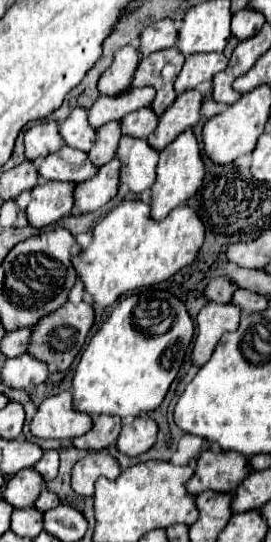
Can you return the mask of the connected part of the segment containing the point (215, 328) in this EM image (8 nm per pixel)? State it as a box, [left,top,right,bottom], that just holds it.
[191,302,243,366]

